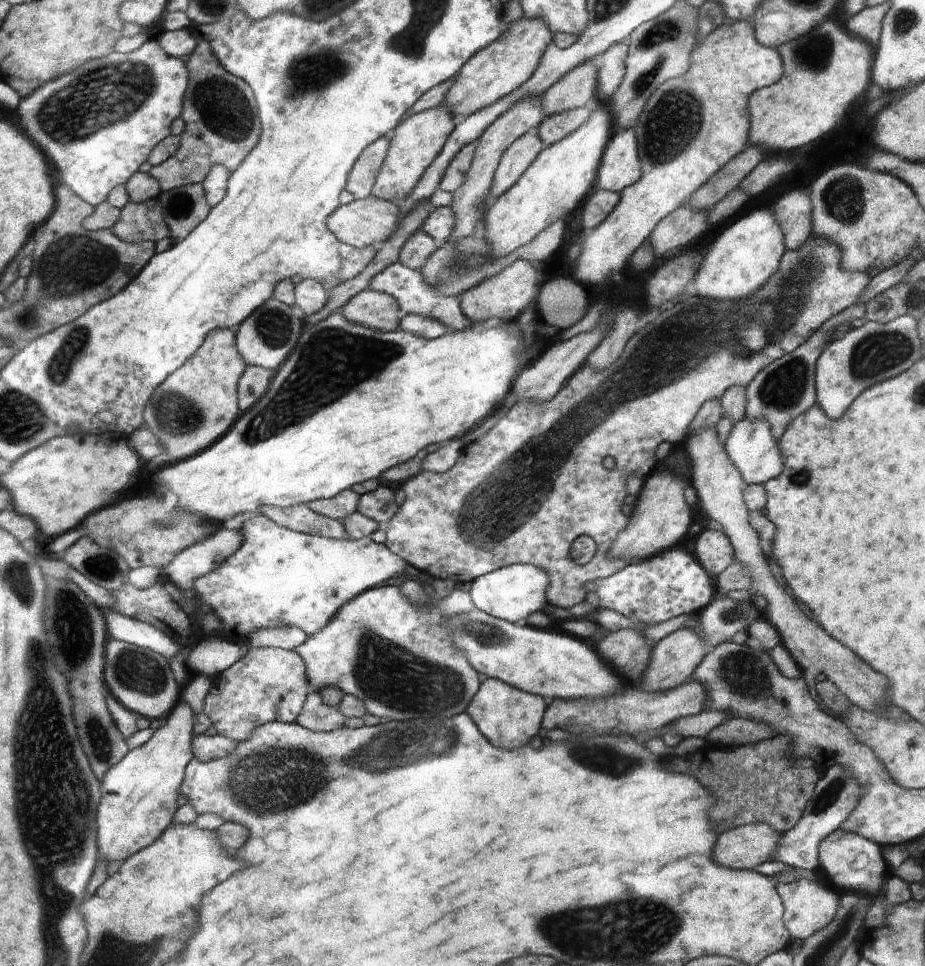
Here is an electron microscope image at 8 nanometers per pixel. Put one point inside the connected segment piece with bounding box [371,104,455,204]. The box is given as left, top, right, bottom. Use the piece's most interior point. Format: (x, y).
(418, 141)

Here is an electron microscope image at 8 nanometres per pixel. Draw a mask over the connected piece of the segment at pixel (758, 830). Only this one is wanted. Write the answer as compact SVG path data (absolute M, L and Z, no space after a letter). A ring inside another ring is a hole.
M765 823L732 827L718 836L712 856L720 866L732 870L752 870L759 864L772 861L780 840L780 833Z

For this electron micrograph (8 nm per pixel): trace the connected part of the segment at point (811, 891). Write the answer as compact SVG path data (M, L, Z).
M803 877L790 882L790 884L778 882L776 888L781 899L784 901L784 922L786 928L790 930L790 934L792 934L794 938L810 940L812 936L816 936L816 932L826 930L826 926L828 926L828 924L834 920L834 916L837 915L840 895L831 885L820 886L815 878Z

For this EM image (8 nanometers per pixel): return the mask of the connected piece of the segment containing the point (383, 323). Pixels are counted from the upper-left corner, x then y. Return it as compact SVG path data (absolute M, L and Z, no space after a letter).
M365 289L344 304L340 316L352 324L390 332L397 331L405 314L398 309L398 301L394 297L382 291Z

